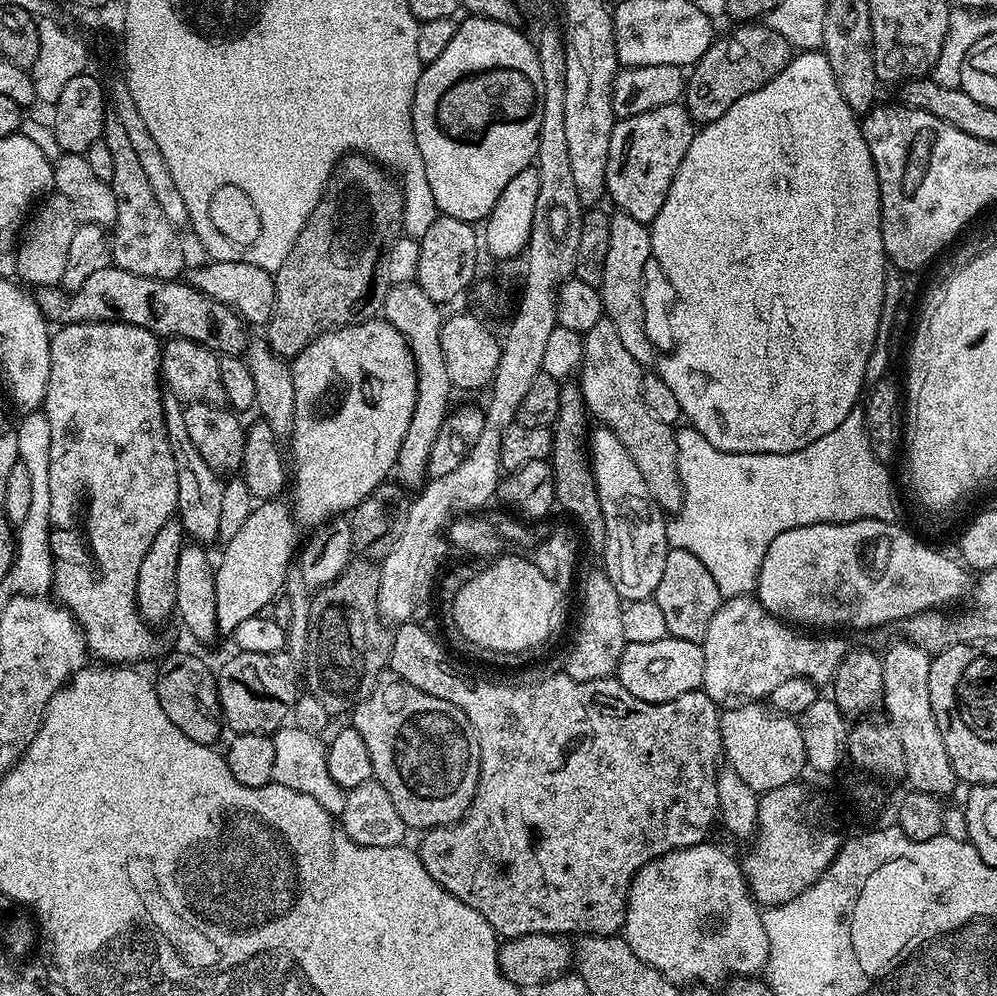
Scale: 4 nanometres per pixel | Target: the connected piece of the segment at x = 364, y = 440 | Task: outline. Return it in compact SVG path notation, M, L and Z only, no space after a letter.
M373 318L361 320L358 324L345 324L327 332L321 332L316 339L311 340L294 357L290 364L290 371L294 382L294 426L290 437L290 443L292 443L290 472L294 477L290 484L290 492L292 488L292 504L296 507L296 516L302 523L319 526L326 520L339 517L341 514L351 513L352 509L365 500L379 484L385 483L393 475L398 450L402 450L402 438L406 438L406 430L410 430L410 414L414 414L416 363L412 357L410 346L401 332L394 330L394 326L388 320Z

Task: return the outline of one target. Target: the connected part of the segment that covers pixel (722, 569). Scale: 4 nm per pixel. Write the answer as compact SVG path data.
M863 407L852 408L850 414L846 414L846 418L842 418L842 423L839 426L834 426L834 430L830 430L830 434L822 434L822 438L818 438L818 442L810 442L810 446L786 454L734 454L733 452L723 452L714 446L710 446L710 442L706 442L706 438L702 438L702 434L698 434L698 430L691 426L677 427L675 434L676 445L678 446L678 478L684 491L684 501L679 512L668 520L668 543L673 548L690 550L690 554L694 554L694 558L698 558L698 562L702 562L702 566L706 566L706 570L710 570L710 578L714 578L714 582L718 582L721 597L746 596L755 593L762 558L766 558L766 550L770 546L770 542L774 542L774 538L778 538L778 534L782 534L786 530L794 530L798 526L810 526L811 524L845 524L855 520L895 521L897 519L896 488L892 485L891 474L888 473L889 465L878 459L870 446Z

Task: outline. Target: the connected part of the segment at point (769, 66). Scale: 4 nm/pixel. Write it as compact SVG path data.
M744 22L729 36L717 39L702 54L698 63L691 65L686 76L686 107L697 125L703 126L714 118L722 118L738 98L766 86L792 60L792 45L778 34L778 30L764 22Z

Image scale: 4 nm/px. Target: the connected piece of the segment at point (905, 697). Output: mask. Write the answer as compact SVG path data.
M901 638L896 640L888 648L888 653L883 653L882 656L882 682L884 683L884 698L882 701L883 711L888 711L886 715L887 723L891 724L892 729L898 734L898 742L902 742L902 754L906 754L906 779L909 780L911 787L917 792L929 792L935 796L944 798L947 797L947 792L952 787L958 784L956 775L954 774L954 766L950 766L950 754L946 754L946 742L942 742L942 734L938 730L938 722L934 718L934 710L930 706L930 686L928 685L928 679L930 678L930 666L932 665L929 653L925 649L921 648L919 644L913 644L911 640L907 638Z

